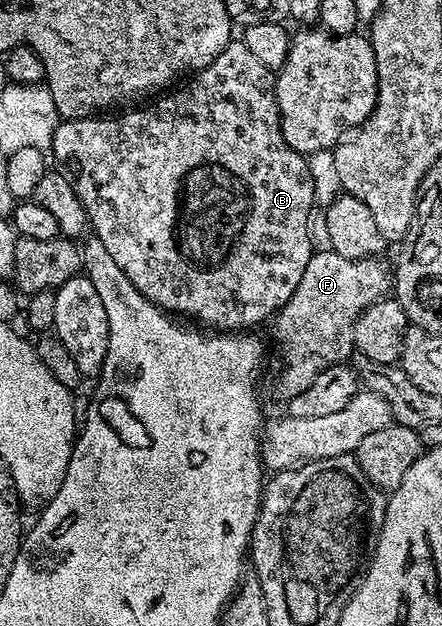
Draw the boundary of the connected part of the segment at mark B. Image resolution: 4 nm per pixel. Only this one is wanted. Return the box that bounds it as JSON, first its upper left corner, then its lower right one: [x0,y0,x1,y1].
[50,40,317,332]

